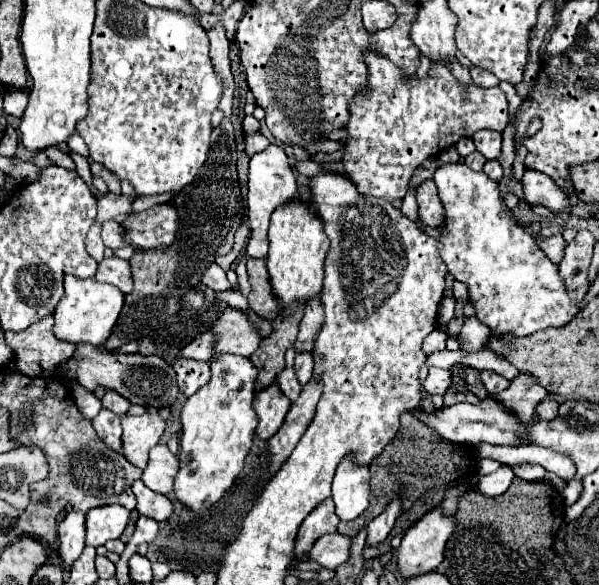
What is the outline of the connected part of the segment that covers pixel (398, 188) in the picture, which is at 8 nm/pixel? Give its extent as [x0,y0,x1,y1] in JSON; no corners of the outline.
[343,52,509,202]

